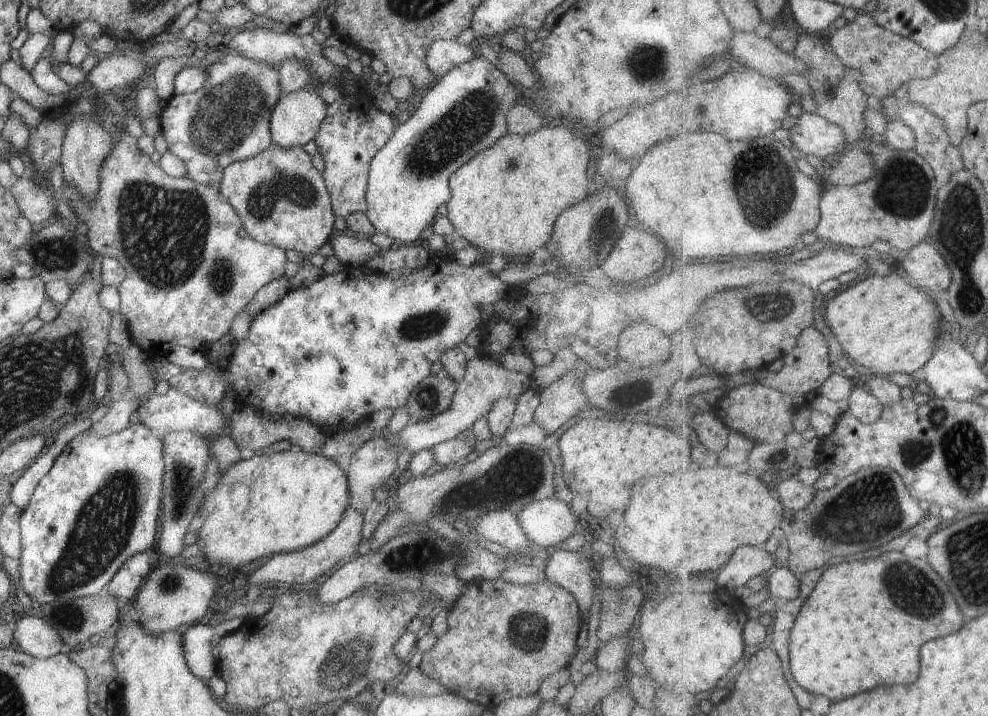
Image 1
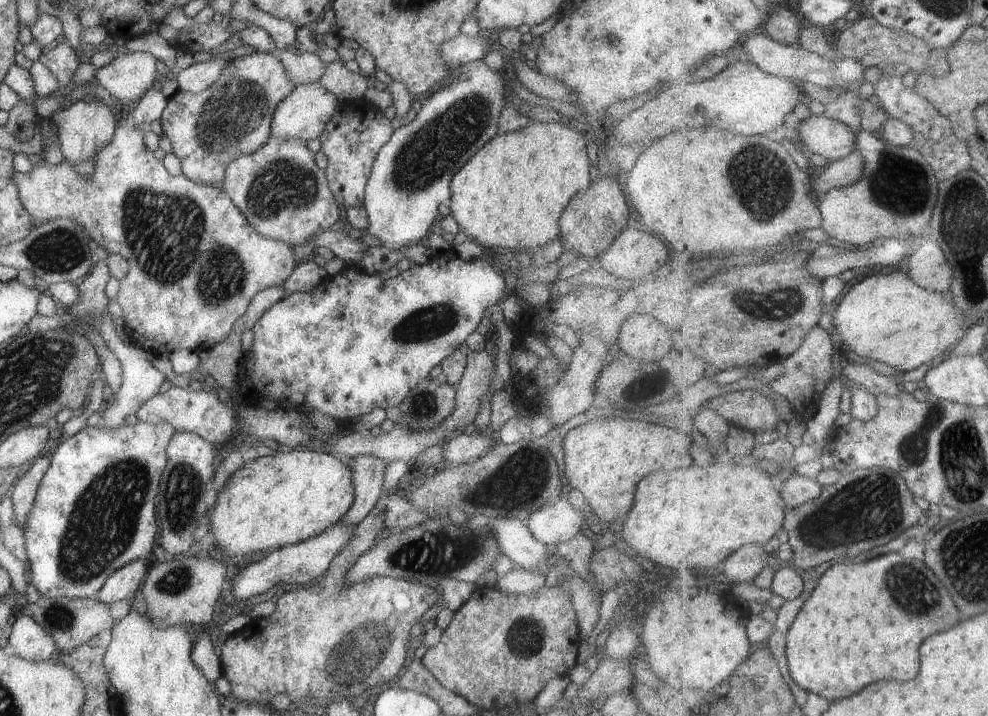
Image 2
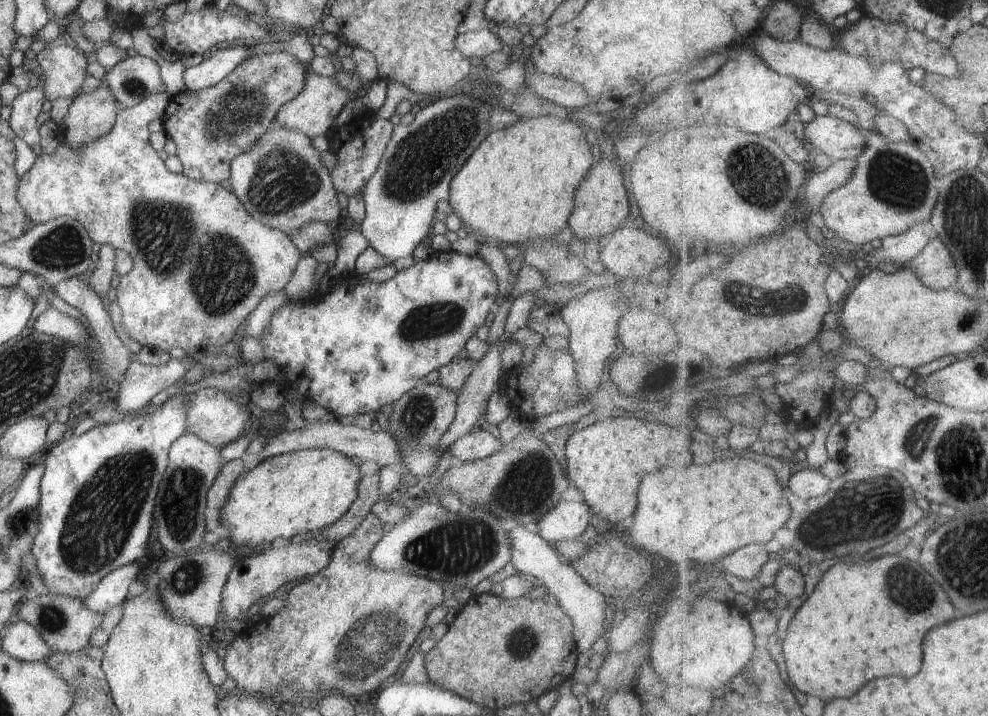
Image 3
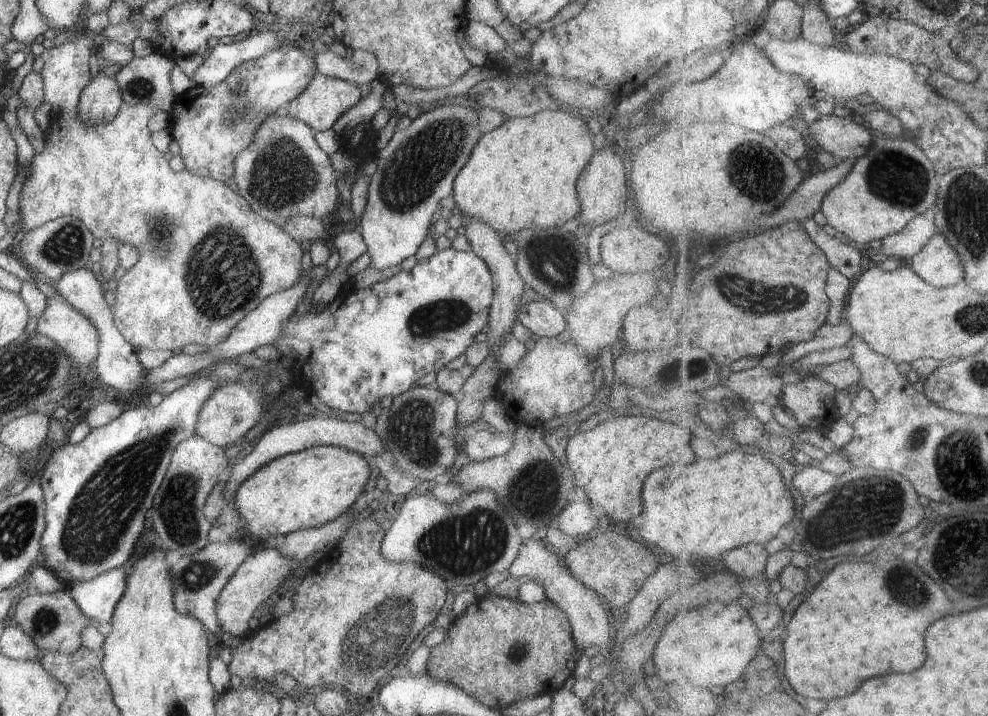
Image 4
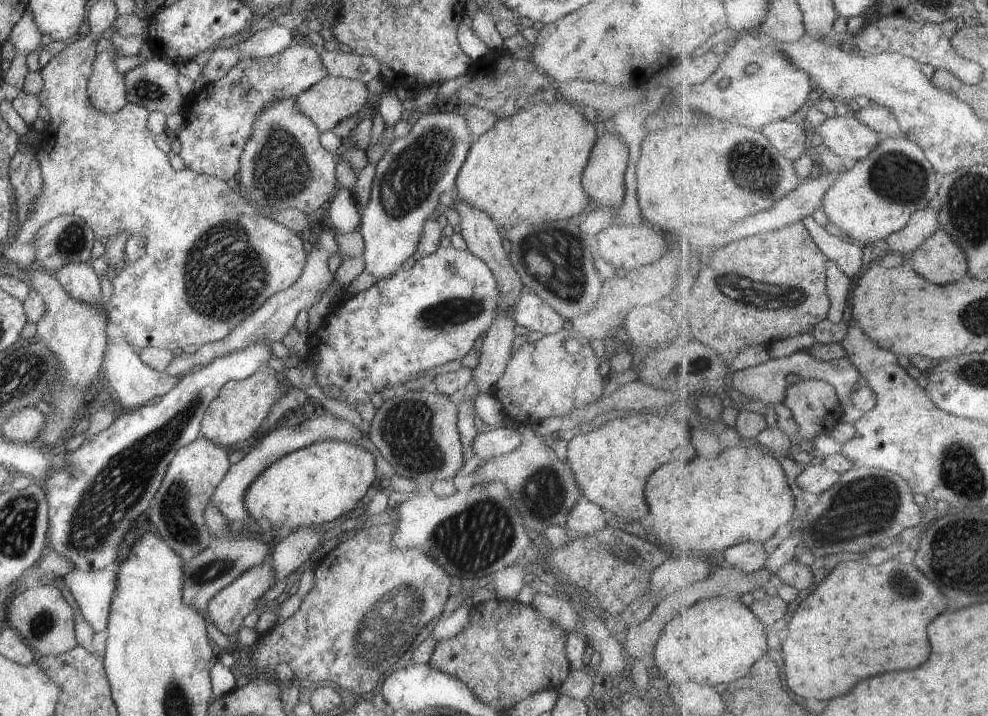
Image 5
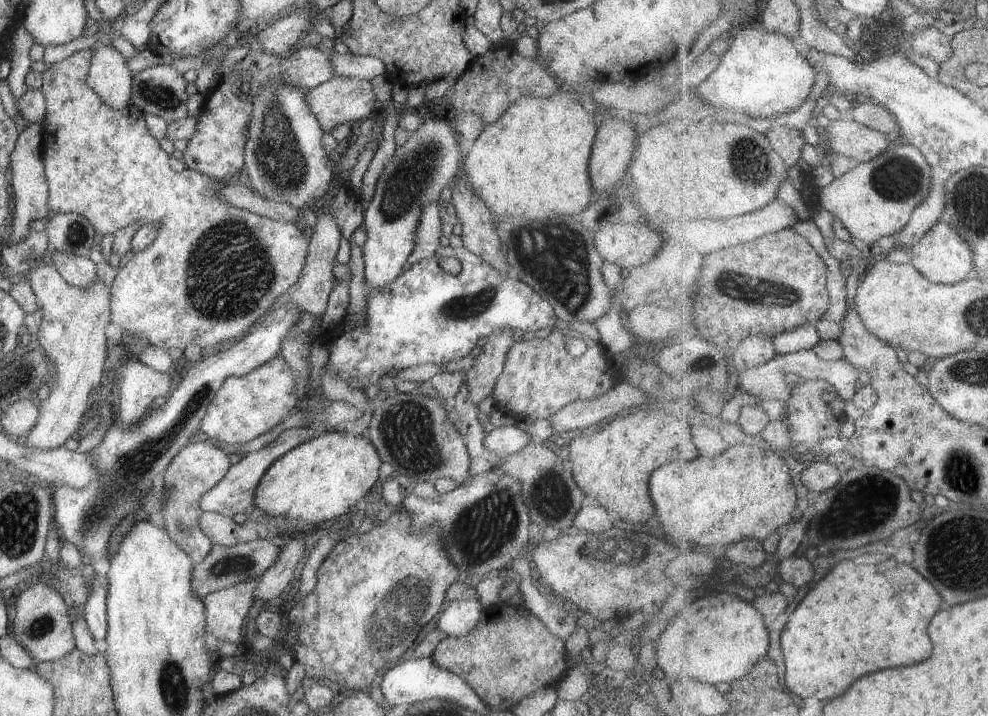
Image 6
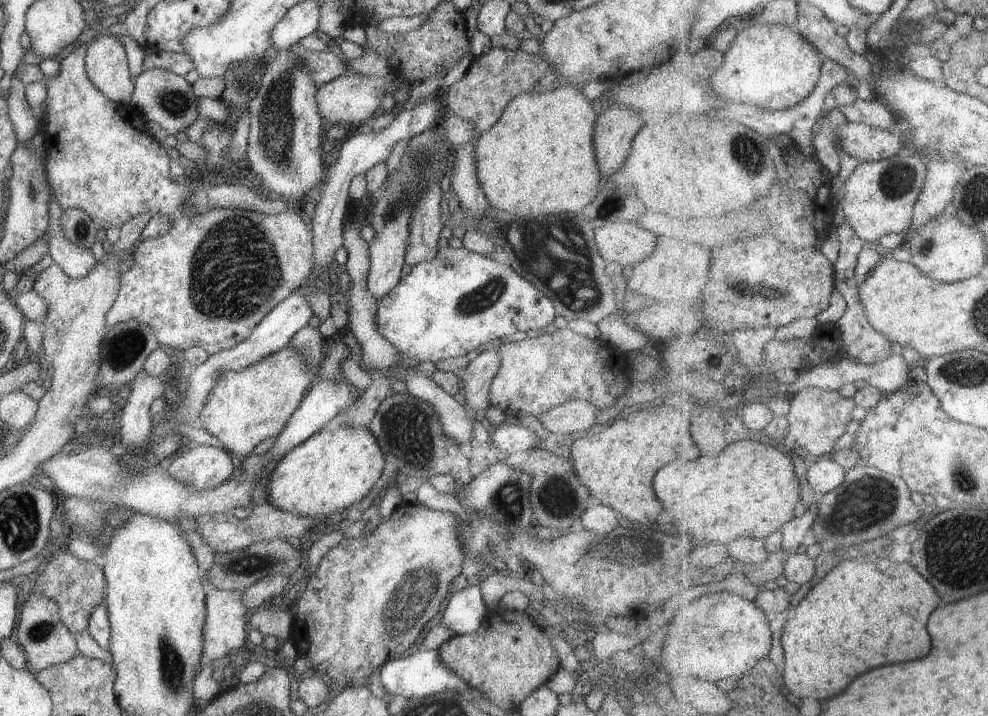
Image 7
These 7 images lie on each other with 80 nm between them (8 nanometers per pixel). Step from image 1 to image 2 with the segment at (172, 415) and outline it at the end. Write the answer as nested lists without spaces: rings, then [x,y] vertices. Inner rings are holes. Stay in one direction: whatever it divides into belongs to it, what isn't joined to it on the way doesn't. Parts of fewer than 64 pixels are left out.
[[[193,385],[188,388],[170,387],[166,392],[155,393],[148,398],[135,412],[135,418],[144,423],[169,423],[177,432],[190,432],[220,447],[231,434],[235,424],[233,406],[228,402],[219,401],[213,393],[197,390]]]

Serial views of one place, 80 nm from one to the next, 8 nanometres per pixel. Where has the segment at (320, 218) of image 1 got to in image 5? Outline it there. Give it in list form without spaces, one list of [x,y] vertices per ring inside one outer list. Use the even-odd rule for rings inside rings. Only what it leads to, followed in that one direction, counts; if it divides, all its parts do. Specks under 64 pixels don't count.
[[[289,96],[289,98],[281,98],[281,100],[275,100],[275,102],[271,102],[271,104],[267,104],[257,116],[255,116],[255,120],[253,120],[253,124],[251,124],[250,136],[247,142],[245,142],[243,151],[239,156],[239,186],[241,192],[247,198],[249,202],[253,202],[254,204],[259,204],[262,208],[267,208],[268,210],[280,210],[281,208],[293,208],[301,213],[304,213],[307,216],[315,217],[316,210],[321,207],[324,202],[329,202],[334,196],[334,192],[337,188],[336,178],[335,178],[335,166],[336,161],[333,158],[333,153],[328,152],[319,144],[319,130],[313,124],[313,120],[309,120],[305,114],[301,114],[299,110],[297,110],[297,98],[296,96]]]

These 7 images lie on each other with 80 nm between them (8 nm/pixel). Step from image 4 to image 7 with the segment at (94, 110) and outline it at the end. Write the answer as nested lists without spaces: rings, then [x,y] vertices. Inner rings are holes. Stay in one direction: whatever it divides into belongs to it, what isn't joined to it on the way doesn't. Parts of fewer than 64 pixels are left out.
[[[95,24],[89,27],[88,32],[93,33],[93,38],[88,38],[85,44],[87,78],[109,100],[118,105],[127,105],[134,82],[127,69],[123,46],[110,34],[95,38],[97,27]]]

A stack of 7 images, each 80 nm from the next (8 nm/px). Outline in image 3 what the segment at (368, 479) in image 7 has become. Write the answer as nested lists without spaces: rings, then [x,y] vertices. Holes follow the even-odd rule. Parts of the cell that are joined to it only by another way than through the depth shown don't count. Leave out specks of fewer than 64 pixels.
[[[304,449],[303,451],[291,451],[288,453],[281,453],[273,455],[272,457],[262,460],[257,463],[253,468],[250,468],[242,477],[237,477],[235,482],[231,485],[226,498],[226,504],[220,508],[220,524],[229,526],[228,537],[226,539],[232,546],[247,546],[249,548],[254,546],[261,546],[261,544],[269,544],[272,540],[284,538],[291,540],[297,533],[315,533],[320,532],[325,527],[329,527],[332,522],[335,522],[348,508],[349,505],[355,500],[357,496],[356,486],[359,476],[359,468],[357,468],[357,460],[352,460],[345,455],[329,449]]]

